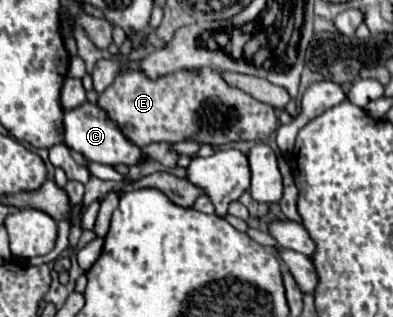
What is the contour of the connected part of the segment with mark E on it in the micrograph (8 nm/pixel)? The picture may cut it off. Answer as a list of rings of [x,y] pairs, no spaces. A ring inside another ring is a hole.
[[[201,67],[197,69],[197,75],[193,71],[179,71],[169,73],[157,79],[149,79],[139,69],[127,69],[117,75],[117,79],[99,95],[99,105],[107,111],[107,115],[119,123],[123,133],[139,147],[145,147],[149,143],[179,143],[179,141],[195,141],[199,145],[225,145],[231,141],[265,141],[275,129],[275,109],[267,103],[261,103],[253,99],[249,93],[227,85],[221,71],[213,67]]]

